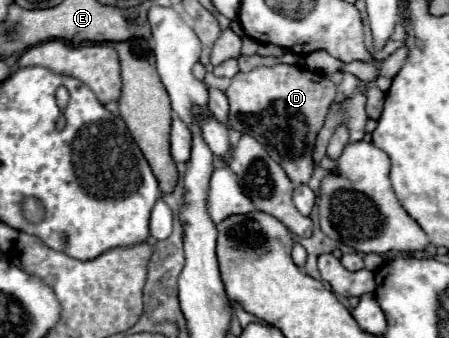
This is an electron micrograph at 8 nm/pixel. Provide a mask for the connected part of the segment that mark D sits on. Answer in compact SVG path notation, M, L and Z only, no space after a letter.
M276 64L260 66L252 72L238 72L226 90L230 102L228 126L252 134L280 162L294 186L306 184L312 176L314 142L324 124L330 104L336 98L336 84L320 72L310 72L300 66Z

